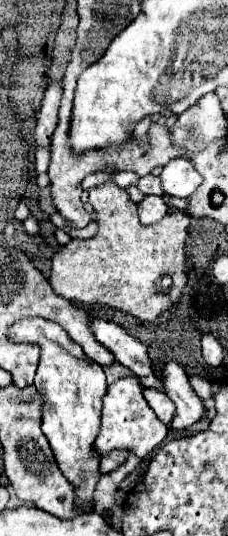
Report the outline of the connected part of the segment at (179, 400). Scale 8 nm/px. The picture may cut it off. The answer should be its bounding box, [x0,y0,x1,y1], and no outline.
[161,363,203,429]

